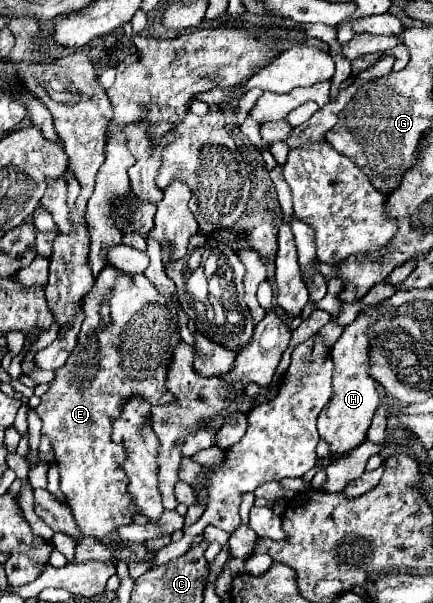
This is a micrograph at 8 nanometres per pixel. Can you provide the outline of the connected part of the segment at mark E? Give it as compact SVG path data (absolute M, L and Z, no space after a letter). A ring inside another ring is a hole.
M108 266L102 270L102 276L96 278L94 288L86 296L84 302L86 318L82 322L78 344L74 352L70 354L64 368L56 370L54 382L50 382L50 390L42 396L40 406L34 410L42 420L42 434L46 434L52 442L52 450L56 456L56 464L60 470L60 490L66 496L66 502L72 510L72 516L78 524L78 528L98 542L106 546L116 546L114 558L120 562L154 562L156 552L150 552L146 548L146 542L128 542L128 546L122 546L122 540L118 538L118 528L132 522L134 514L140 514L136 510L136 502L128 492L126 474L122 468L118 468L118 462L126 456L122 450L122 444L114 444L110 438L110 414L118 410L118 398L126 398L126 394L142 394L142 398L154 402L172 402L170 394L164 390L164 378L170 364L170 350L180 342L178 336L178 306L170 300L166 300L144 274L126 276L116 266ZM108 302L112 310L112 324L102 326L100 324L100 304Z

